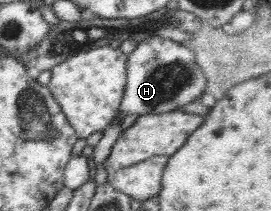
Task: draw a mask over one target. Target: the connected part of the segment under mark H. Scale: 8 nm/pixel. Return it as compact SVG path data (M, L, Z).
M152 35L145 41L137 44L136 49L128 54L127 77L124 94L118 107L118 115L147 115L148 113L167 113L179 110L187 103L198 101L199 97L206 91L206 74L197 65L194 51L183 44L177 43L165 37Z

